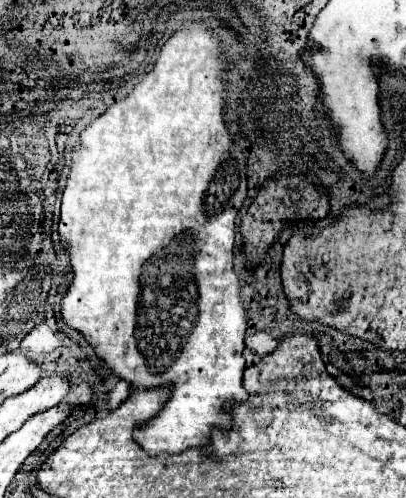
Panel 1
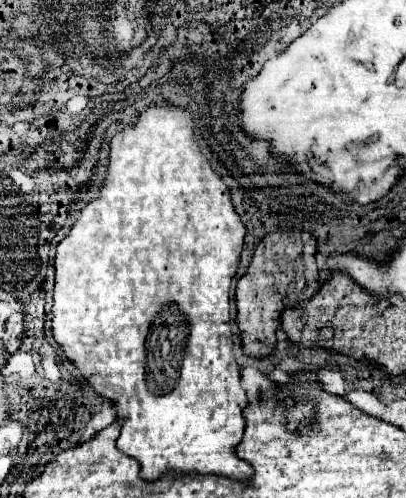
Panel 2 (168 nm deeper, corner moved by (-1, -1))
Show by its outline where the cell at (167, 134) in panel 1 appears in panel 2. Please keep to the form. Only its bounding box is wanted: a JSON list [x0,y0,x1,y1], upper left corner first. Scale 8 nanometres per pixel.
[52,99,252,481]

